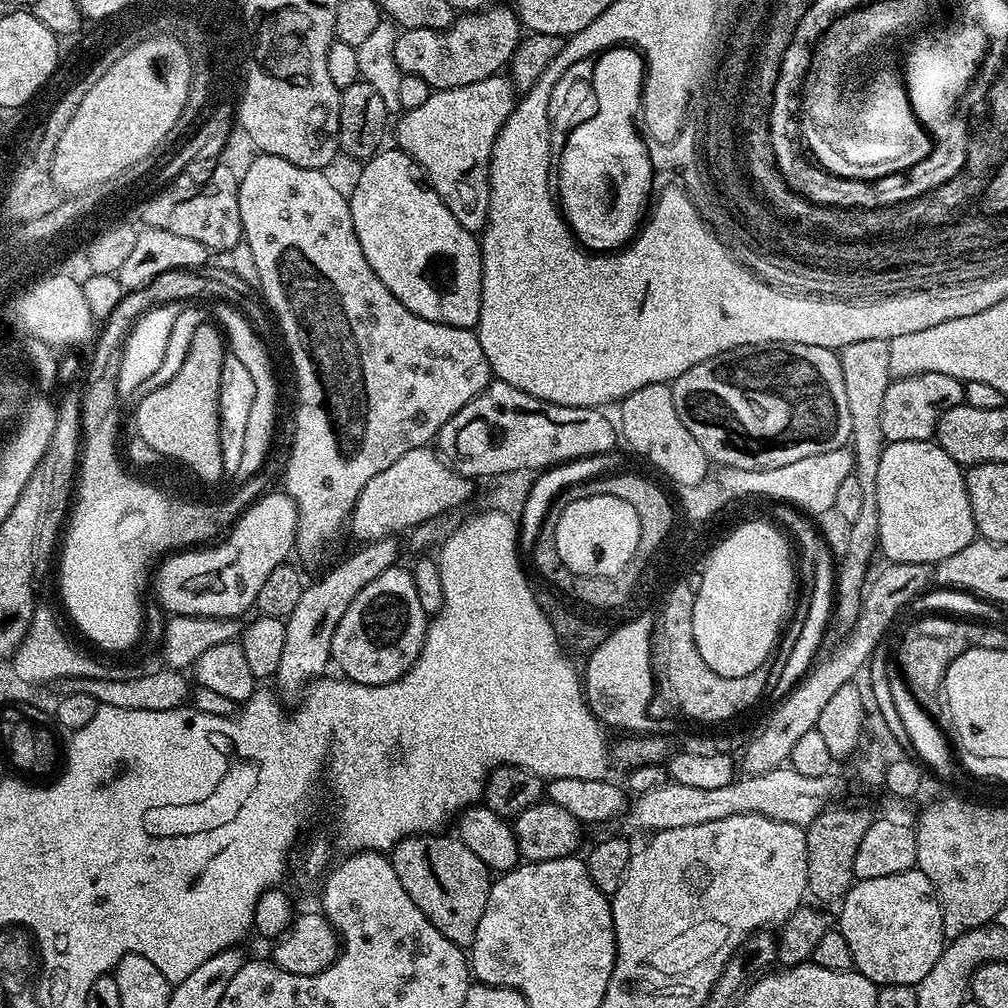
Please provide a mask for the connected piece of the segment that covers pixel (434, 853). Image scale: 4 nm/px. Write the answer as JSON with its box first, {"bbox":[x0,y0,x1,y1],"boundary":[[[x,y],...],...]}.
{"bbox":[390,834,494,949],"boundary":[[[417,834],[400,840],[390,850],[390,859],[402,890],[410,894],[414,906],[426,914],[450,942],[462,949],[467,949],[478,934],[478,922],[482,922],[482,913],[486,911],[486,898],[494,879],[493,873],[455,835],[436,836],[440,834]]]}

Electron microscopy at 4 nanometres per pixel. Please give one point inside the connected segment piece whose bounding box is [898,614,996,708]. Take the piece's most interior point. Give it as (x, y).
(921, 663)

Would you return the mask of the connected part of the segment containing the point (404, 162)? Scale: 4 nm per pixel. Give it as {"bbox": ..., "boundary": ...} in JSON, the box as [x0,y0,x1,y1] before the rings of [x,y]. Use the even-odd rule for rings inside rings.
{"bbox":[348,146,482,329],"boundary":[[[398,146],[391,147],[385,147],[369,160],[363,161],[361,168],[364,169],[348,196],[354,234],[358,234],[358,246],[362,246],[366,262],[370,262],[370,270],[378,274],[386,290],[390,290],[390,294],[394,294],[394,298],[398,298],[406,310],[430,322],[475,329],[476,323],[480,321],[482,306],[480,241],[462,227],[458,218],[450,214],[439,194],[425,183],[416,161],[411,160],[408,153]]]}

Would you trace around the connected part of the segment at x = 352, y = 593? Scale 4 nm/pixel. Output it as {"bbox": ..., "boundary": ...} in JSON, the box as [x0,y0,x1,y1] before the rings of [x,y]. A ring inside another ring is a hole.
{"bbox":[274,536,400,692],"boundary":[[[384,536],[380,540],[369,540],[353,556],[348,556],[337,568],[332,568],[321,580],[316,580],[305,587],[298,606],[290,610],[284,620],[286,643],[282,646],[282,659],[278,661],[278,670],[274,683],[284,692],[296,692],[308,687],[313,680],[325,675],[324,667],[329,667],[332,658],[332,639],[342,614],[354,602],[354,598],[378,574],[393,567],[400,556],[400,544],[396,536]]]}

